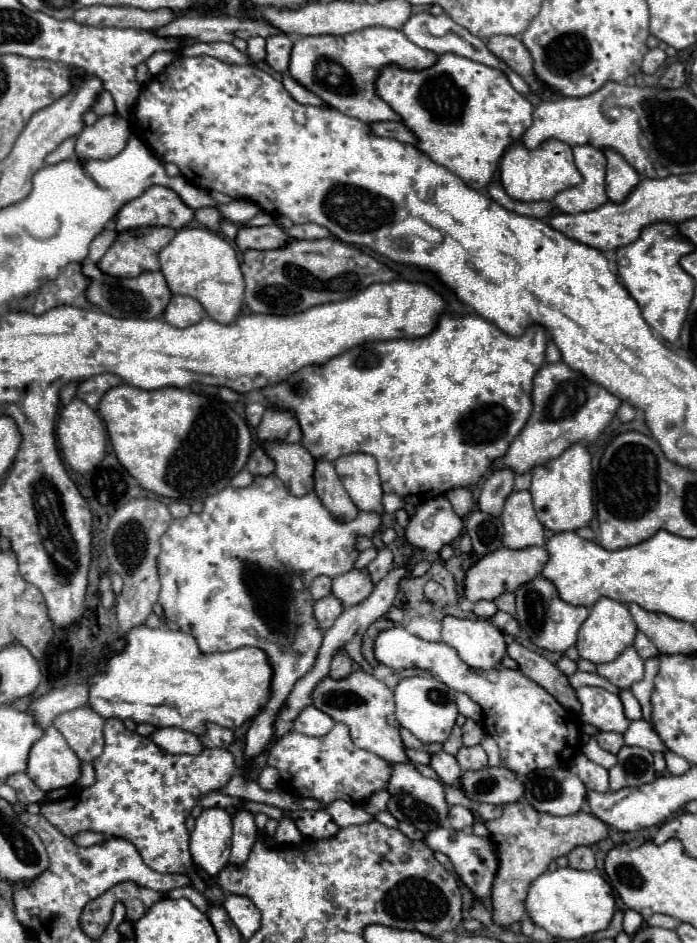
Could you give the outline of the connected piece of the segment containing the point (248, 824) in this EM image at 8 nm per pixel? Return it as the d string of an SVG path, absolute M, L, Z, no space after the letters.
M238 807L236 815L234 815L234 835L232 835L232 855L230 855L230 863L242 865L248 859L248 853L256 841L258 829L254 825L254 813Z

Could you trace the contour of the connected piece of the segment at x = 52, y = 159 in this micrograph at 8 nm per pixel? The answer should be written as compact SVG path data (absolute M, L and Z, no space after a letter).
M68 137L64 139L48 157L46 157L46 165L54 165L54 163L60 163L64 159L70 159L74 155L74 137Z

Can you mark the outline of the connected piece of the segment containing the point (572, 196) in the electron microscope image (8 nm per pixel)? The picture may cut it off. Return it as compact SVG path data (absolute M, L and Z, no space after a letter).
M576 145L572 151L574 151L575 164L584 181L576 187L560 191L554 197L554 207L562 213L592 211L608 201L604 189L606 159L602 151L592 145Z

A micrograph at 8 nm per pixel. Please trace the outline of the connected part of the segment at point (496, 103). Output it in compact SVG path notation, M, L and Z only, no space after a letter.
M454 53L440 55L428 69L402 69L394 63L384 65L376 77L376 95L402 117L402 123L416 137L416 147L428 155L430 161L446 167L476 191L484 191L488 187L504 151L512 143L520 141L524 131L532 125L532 103L508 83L502 71Z

